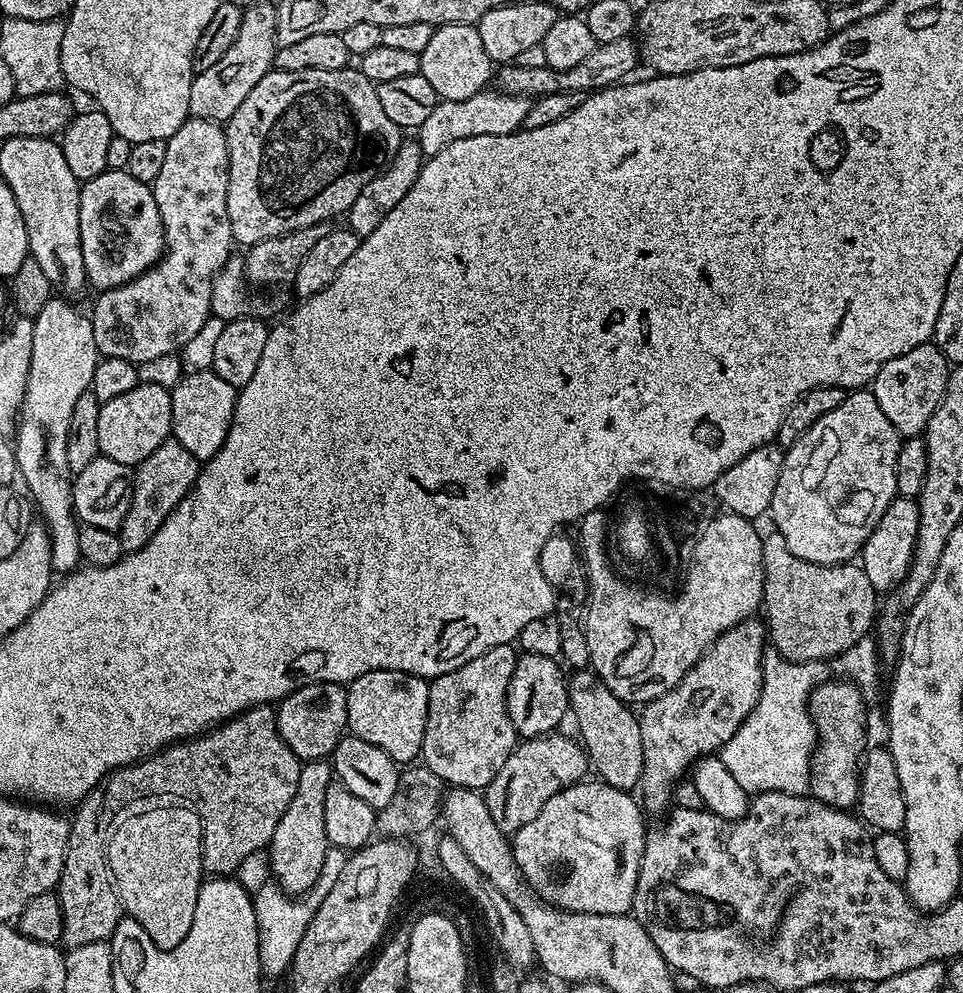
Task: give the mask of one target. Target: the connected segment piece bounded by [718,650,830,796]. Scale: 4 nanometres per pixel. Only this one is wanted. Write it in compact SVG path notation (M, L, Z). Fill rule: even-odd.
M775 650L765 651L764 681L758 702L742 726L738 726L734 738L730 738L718 753L742 790L750 794L785 792L795 796L809 791L817 735L808 712L808 700L816 686L829 679L828 667L822 660L795 664Z

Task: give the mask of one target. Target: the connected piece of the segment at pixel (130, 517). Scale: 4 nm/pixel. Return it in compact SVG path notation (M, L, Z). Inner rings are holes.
M173 438L164 440L162 446L158 446L158 450L150 454L150 458L135 465L130 510L126 510L126 518L118 533L125 554L137 552L139 548L146 546L146 542L150 542L150 538L154 538L158 526L166 522L166 518L176 509L178 502L182 502L189 490L196 487L201 467L201 461Z

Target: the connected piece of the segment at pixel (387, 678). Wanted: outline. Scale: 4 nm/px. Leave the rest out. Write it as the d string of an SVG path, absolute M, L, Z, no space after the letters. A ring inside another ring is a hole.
M370 670L362 674L346 691L347 731L386 750L397 765L408 766L422 753L422 738L426 734L426 714L428 713L429 681L423 676L398 670Z

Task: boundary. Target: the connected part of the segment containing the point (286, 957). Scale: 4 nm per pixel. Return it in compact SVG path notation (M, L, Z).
M329 847L322 864L319 883L316 883L303 898L293 898L275 882L269 882L262 886L252 896L254 914L258 922L258 958L260 959L260 971L265 977L280 976L289 971L292 959L298 950L298 942L302 942L302 934L306 934L308 924L312 920L314 909L324 899L325 886L338 882L338 874L342 874L346 852L343 848Z

